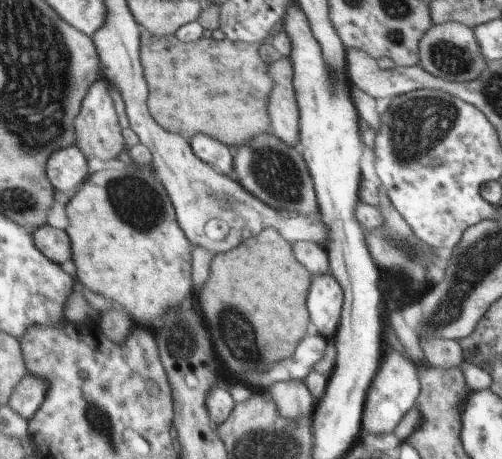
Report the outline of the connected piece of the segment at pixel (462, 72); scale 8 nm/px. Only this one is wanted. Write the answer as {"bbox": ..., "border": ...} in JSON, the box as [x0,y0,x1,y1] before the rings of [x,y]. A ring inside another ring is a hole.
{"bbox":[418,22,486,82],"border":[[[459,22],[433,23],[418,45],[418,61],[423,71],[445,81],[461,82],[477,79],[486,69],[486,58],[479,49],[478,39],[470,26]]]}

